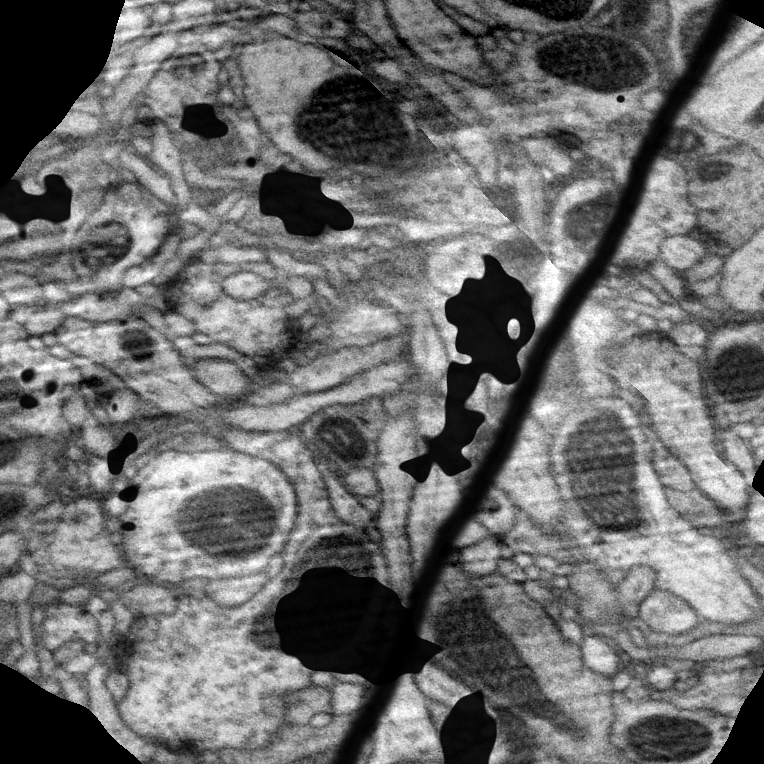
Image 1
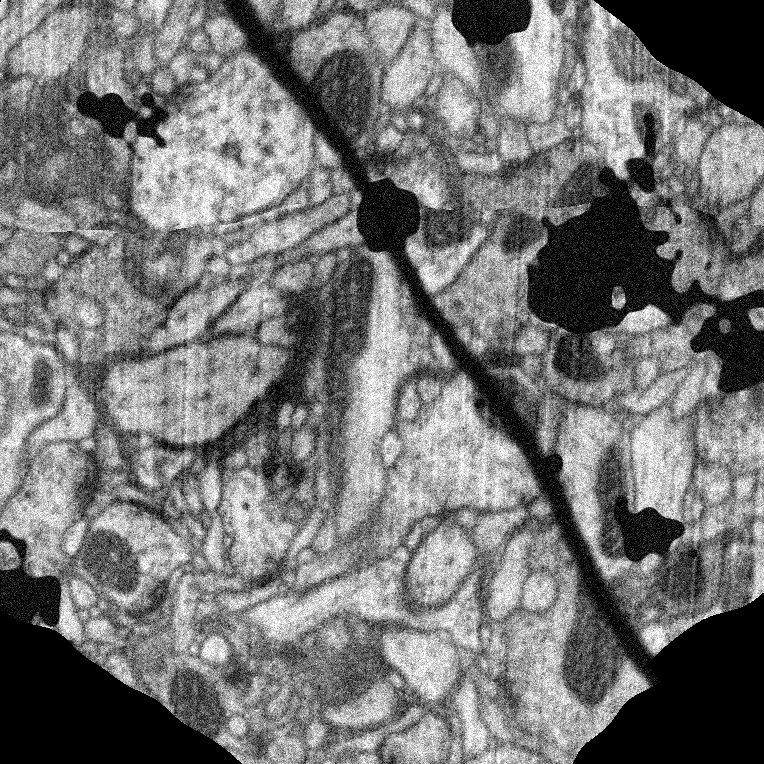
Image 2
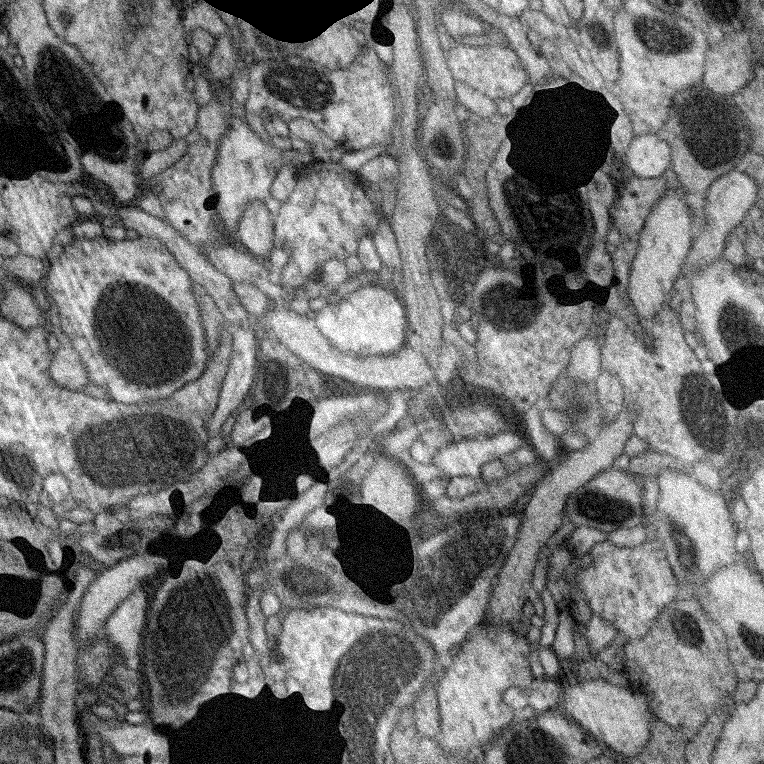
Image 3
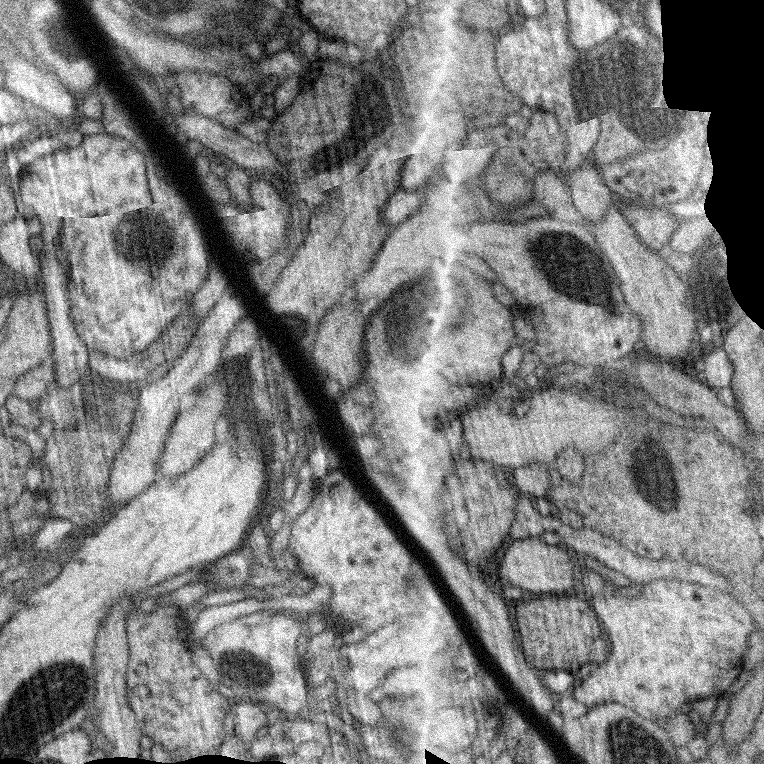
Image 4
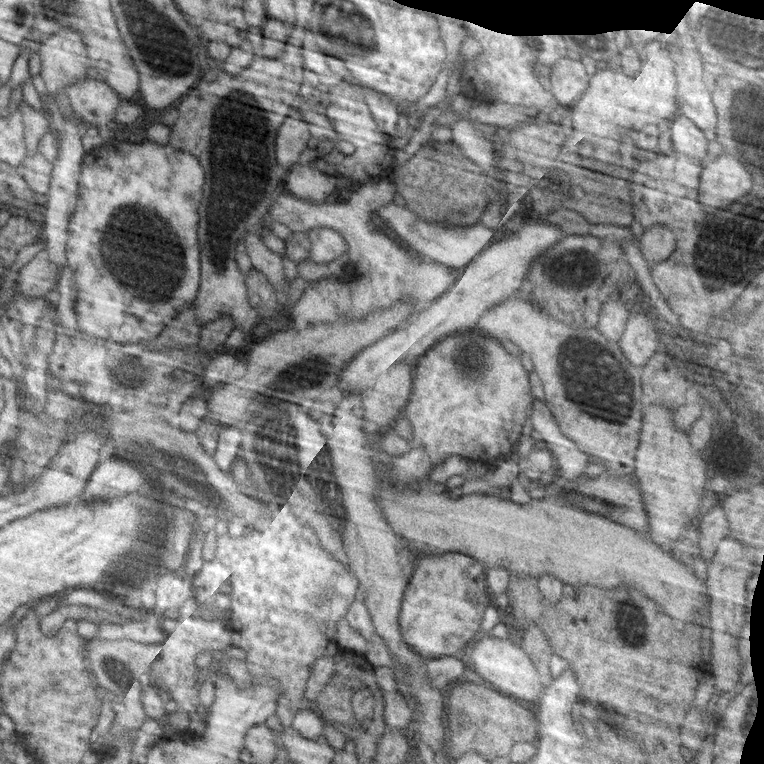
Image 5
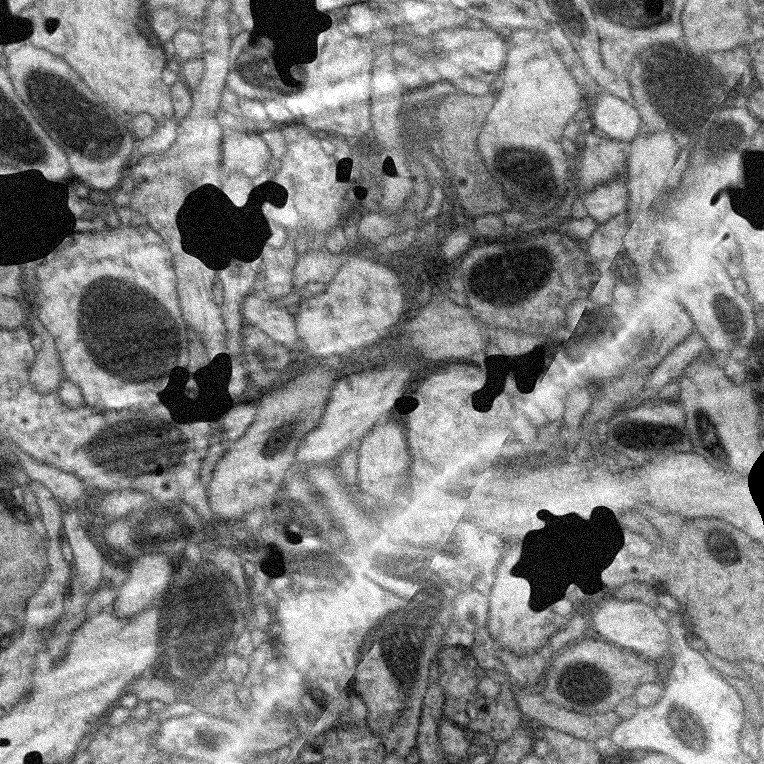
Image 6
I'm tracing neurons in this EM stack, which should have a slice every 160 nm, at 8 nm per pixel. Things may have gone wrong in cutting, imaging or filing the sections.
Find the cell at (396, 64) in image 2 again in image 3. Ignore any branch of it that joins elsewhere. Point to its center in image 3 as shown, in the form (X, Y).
(255, 231)

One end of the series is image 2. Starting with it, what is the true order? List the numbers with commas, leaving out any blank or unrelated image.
2, 4, 5, 6, 3, 1

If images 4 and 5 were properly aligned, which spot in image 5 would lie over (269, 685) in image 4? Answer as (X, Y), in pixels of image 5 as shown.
(167, 677)

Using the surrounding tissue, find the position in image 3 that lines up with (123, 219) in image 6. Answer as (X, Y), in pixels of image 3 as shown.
(135, 221)

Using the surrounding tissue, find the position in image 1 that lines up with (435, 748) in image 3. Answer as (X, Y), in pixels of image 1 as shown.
(705, 486)

